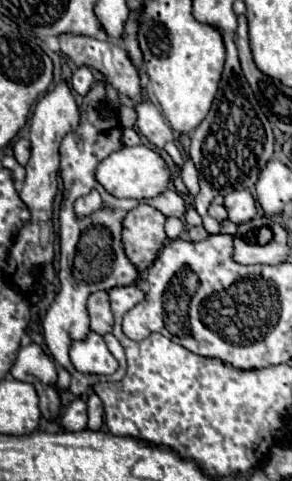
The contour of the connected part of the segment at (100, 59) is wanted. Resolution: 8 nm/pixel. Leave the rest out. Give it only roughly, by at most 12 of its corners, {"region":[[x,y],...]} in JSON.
{"region":[[61,35],[75,65],[97,69],[119,93],[143,93],[127,51],[91,37]]}

